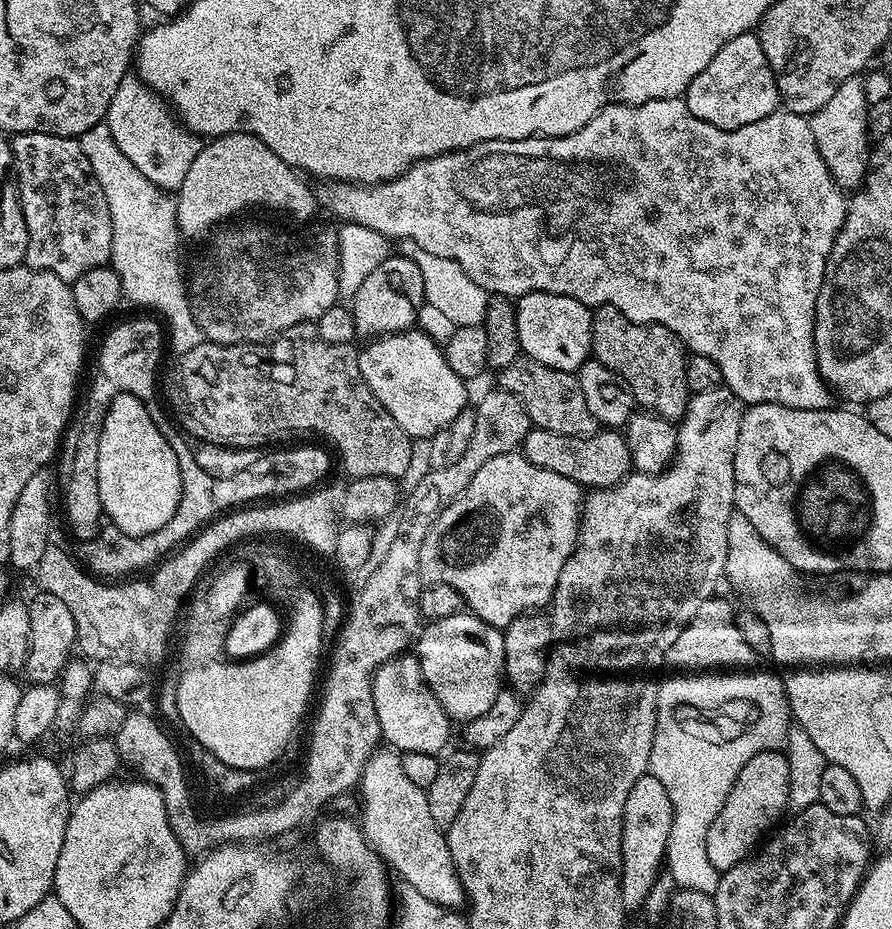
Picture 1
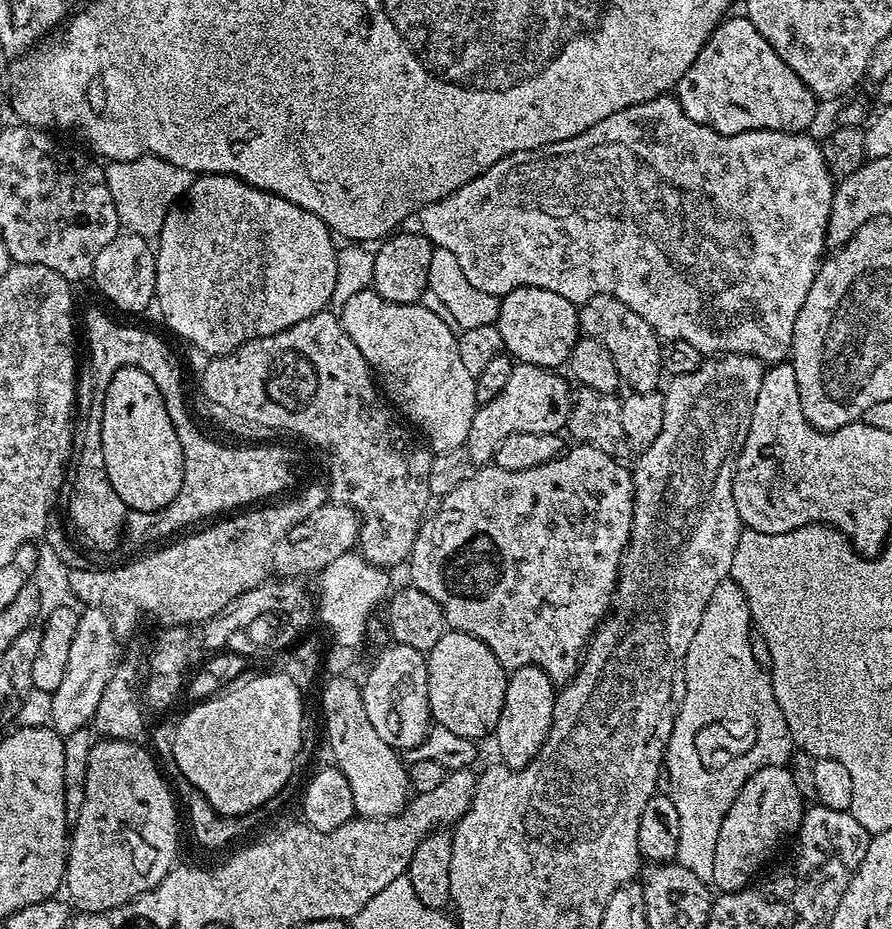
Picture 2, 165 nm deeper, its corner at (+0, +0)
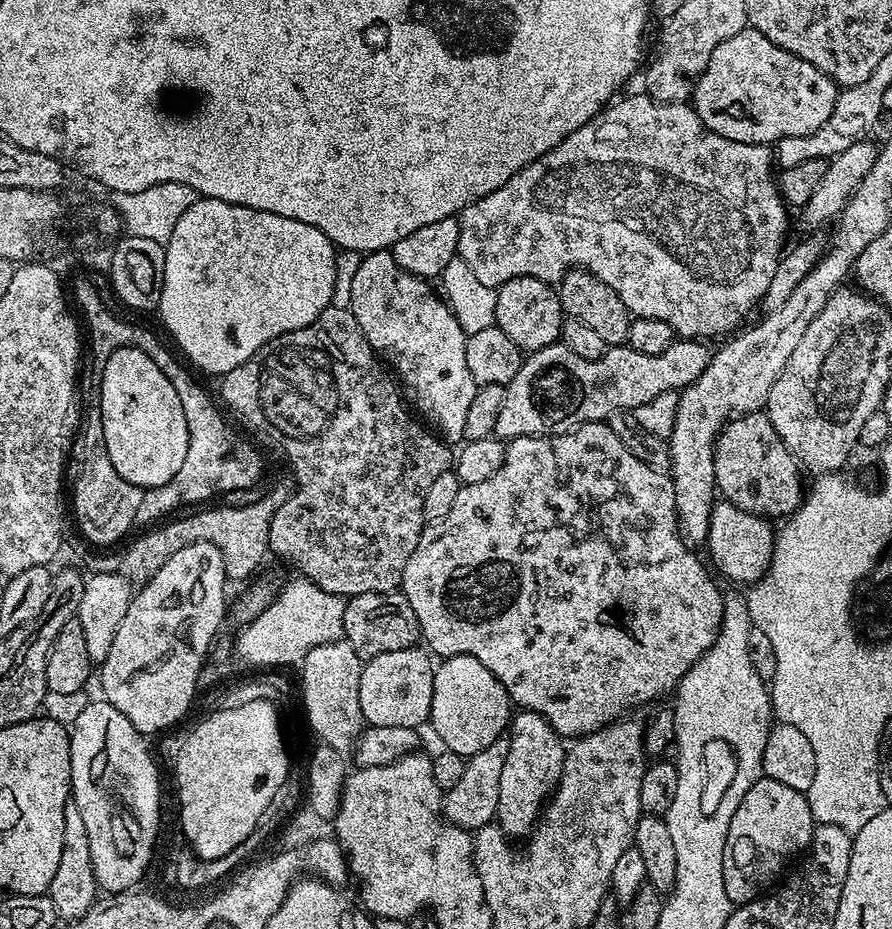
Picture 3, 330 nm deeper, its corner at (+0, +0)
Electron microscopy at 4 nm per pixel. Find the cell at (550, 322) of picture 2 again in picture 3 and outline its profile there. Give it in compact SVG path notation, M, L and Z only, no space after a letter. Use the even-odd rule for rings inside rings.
M519 276L510 278L496 289L496 323L510 338L510 342L517 344L525 353L537 352L560 340L560 327L566 317L560 309L560 297L557 289L551 284L542 282L538 278Z

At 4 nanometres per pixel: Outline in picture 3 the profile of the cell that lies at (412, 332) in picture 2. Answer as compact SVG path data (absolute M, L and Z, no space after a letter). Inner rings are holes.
M391 251L370 252L361 259L358 274L354 274L354 282L350 285L350 310L358 326L362 326L362 334L370 342L372 351L383 357L390 368L392 363L391 371L398 377L407 403L417 413L420 411L419 415L445 441L460 442L464 440L466 410L478 386L470 374L470 366L466 366L468 337L462 330L462 326L458 326L458 319L455 318L448 304L439 295L436 297L428 284L431 283L427 279L402 270L394 262Z

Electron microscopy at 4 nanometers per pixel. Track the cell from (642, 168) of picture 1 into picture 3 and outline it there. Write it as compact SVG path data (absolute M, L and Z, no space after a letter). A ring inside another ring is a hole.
M647 94L623 96L613 99L593 120L558 142L554 150L530 162L521 172L498 186L498 190L486 194L486 198L478 198L478 202L462 209L458 213L458 256L466 262L466 266L470 266L478 282L494 289L510 278L519 276L538 278L555 285L568 269L585 268L590 274L602 278L602 282L606 282L606 286L610 286L610 290L622 298L633 317L658 318L658 322L666 322L666 326L673 328L680 338L727 337L745 323L744 315L751 308L755 309L758 301L766 294L766 286L770 286L770 278L774 278L774 270L778 270L778 262L786 248L784 235L788 232L790 209L780 196L780 186L774 175L773 149L766 144L734 142L714 134L704 127L691 103L660 103Z

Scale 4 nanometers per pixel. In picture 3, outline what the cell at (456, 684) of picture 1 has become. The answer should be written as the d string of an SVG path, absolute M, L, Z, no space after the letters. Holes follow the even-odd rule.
M450 656L441 659L435 665L432 677L434 690L430 725L447 751L467 758L486 750L490 742L505 735L514 705L508 699L502 682L498 682L498 678L494 678L478 658Z

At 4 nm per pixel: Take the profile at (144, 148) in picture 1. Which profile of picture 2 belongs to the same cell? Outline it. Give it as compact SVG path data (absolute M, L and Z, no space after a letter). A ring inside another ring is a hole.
M147 154L136 160L109 161L104 173L121 225L145 238L159 235L169 209L183 199L196 177L195 173Z

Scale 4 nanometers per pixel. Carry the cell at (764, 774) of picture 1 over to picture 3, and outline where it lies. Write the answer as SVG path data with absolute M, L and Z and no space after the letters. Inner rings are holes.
M757 778L754 786L746 790L742 802L738 802L734 818L730 818L730 830L726 834L726 846L722 854L722 882L726 886L726 898L730 898L732 905L745 904L761 895L769 887L767 884L771 882L772 876L783 870L784 863L791 856L799 857L807 849L808 843L812 841L813 827L812 811L805 793L794 790L783 782Z

